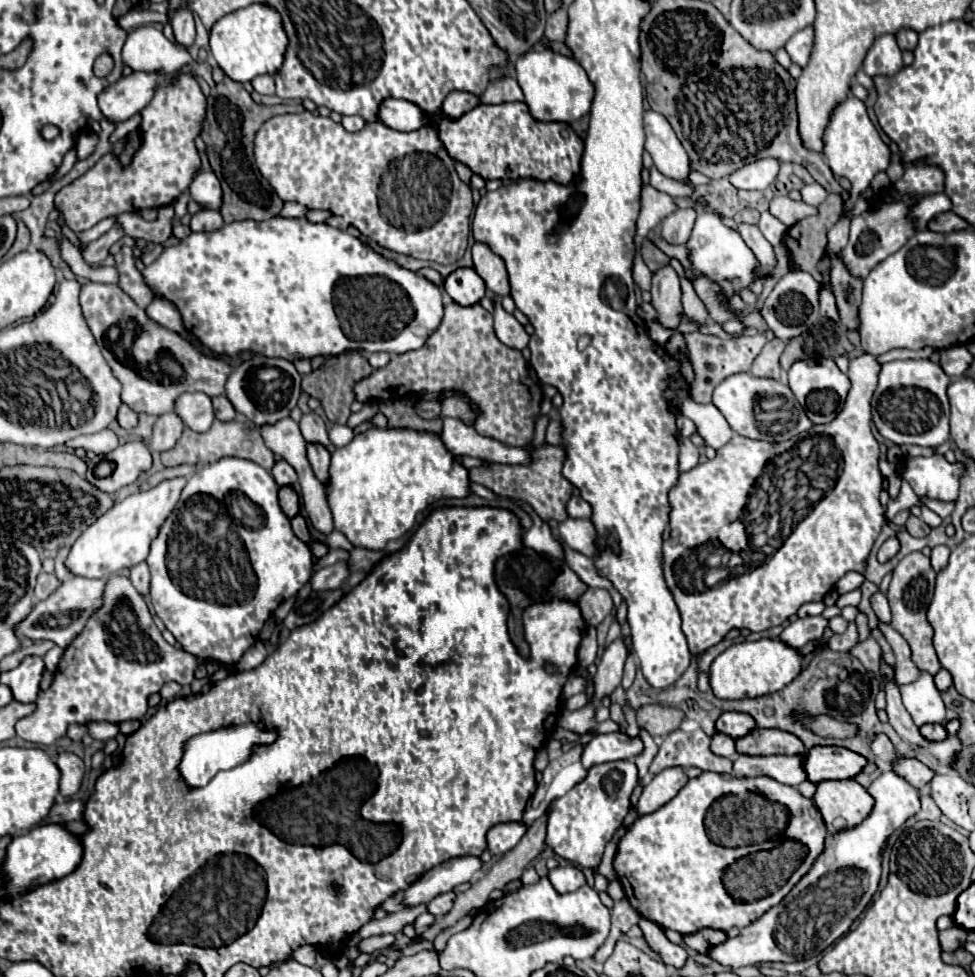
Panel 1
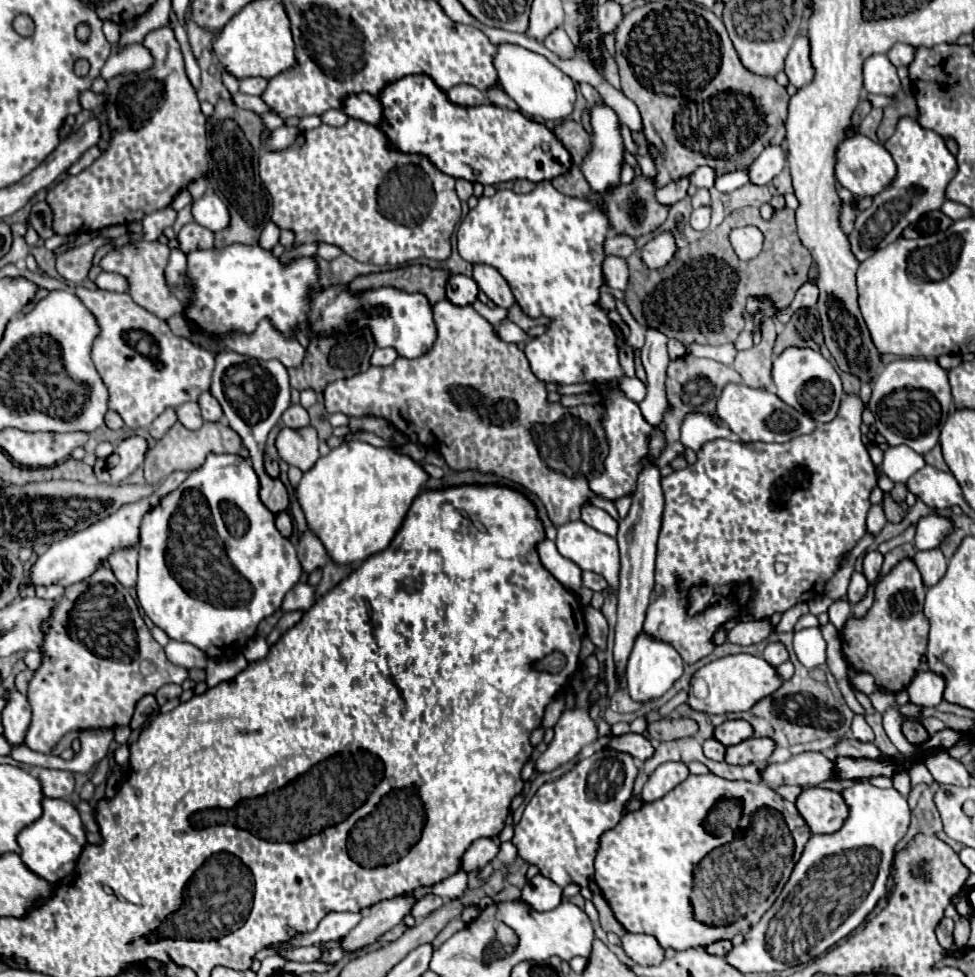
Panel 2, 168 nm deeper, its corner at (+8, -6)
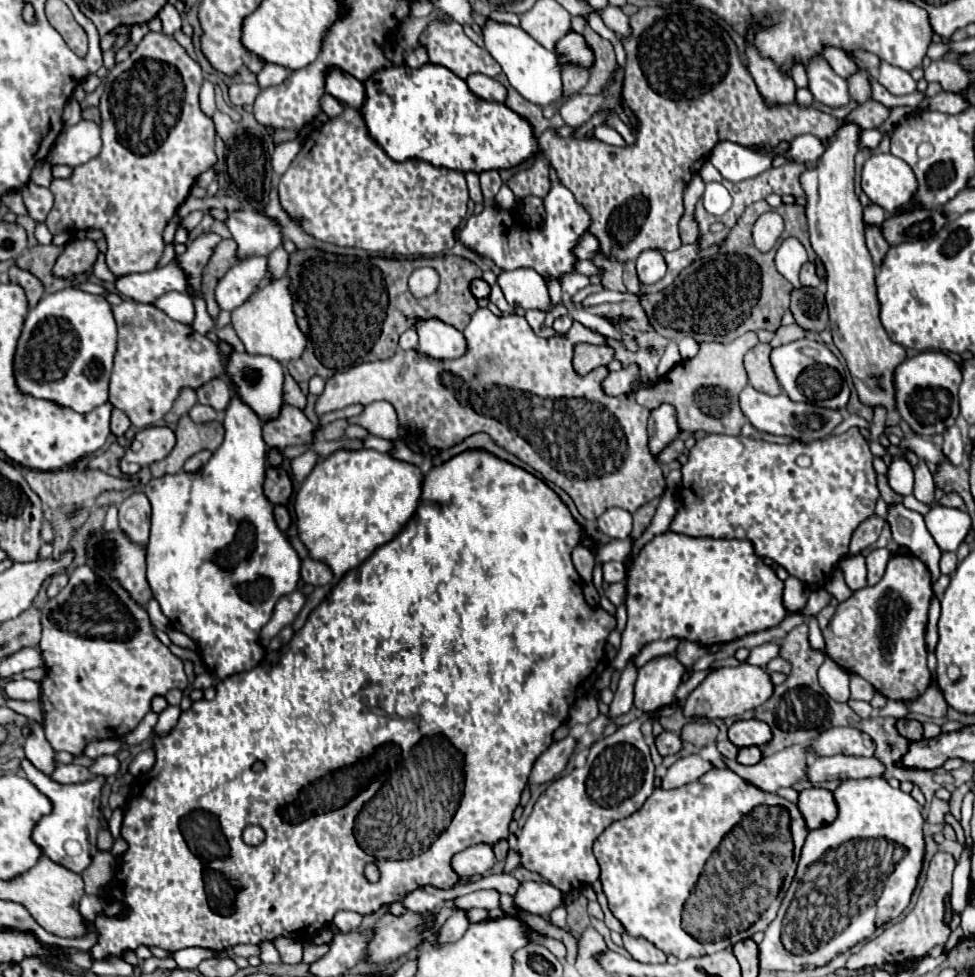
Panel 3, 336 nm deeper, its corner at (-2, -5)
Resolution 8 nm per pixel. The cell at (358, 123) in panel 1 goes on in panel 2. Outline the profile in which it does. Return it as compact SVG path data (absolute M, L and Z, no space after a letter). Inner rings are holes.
M327 110L323 116L321 116L321 120L325 122L325 124L329 124L329 126L343 126L349 118L347 118L347 114L343 112L343 110Z

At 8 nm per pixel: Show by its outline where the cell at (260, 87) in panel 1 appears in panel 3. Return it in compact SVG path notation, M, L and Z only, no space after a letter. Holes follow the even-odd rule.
M265 63L265 67L257 75L257 81L265 89L265 87L271 87L271 85L281 85L287 79L287 75L289 75L289 69L277 67L275 63Z

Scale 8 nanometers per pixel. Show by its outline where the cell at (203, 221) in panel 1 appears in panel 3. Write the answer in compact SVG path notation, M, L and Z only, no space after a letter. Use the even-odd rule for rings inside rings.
M205 233L205 235L199 235L195 241L191 241L183 255L175 255L175 263L177 267L181 267L181 271L185 271L185 275L189 275L189 283L197 283L197 287L201 287L203 267L207 265L219 241L221 237L213 233Z

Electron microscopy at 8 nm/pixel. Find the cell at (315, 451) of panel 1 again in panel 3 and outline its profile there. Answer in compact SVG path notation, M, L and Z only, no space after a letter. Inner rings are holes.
M285 403L285 407L281 407L281 415L277 419L263 423L263 441L275 449L285 449L289 445L289 437L299 437L301 443L311 443L313 435L315 435L315 425L303 415L301 409L289 407L289 403Z

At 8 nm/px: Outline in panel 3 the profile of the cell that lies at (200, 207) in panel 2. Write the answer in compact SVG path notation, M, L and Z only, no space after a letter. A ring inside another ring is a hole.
M261 211L229 213L225 223L237 243L237 261L245 261L249 257L267 257L283 243L279 223Z

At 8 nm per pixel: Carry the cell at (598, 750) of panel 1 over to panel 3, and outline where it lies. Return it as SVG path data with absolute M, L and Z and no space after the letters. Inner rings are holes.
M663 731L663 733L655 739L655 743L657 743L657 749L659 749L659 753L661 753L663 757L665 757L665 755L679 753L679 751L683 749L681 737L675 735L675 733L671 733L671 731Z

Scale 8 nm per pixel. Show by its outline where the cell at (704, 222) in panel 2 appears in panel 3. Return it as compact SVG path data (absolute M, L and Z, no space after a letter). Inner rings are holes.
M707 183L703 203L711 215L721 217L731 207L731 193L721 183Z

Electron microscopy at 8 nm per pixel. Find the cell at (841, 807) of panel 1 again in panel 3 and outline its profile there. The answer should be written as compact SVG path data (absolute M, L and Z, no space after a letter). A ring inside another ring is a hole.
M805 789L799 793L797 807L805 819L807 829L819 829L835 821L837 805L833 793L827 789Z

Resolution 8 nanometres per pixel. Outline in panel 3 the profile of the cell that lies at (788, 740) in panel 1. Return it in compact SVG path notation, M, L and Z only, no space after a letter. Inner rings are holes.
M743 747L739 749L739 755L737 755L737 761L741 765L753 765L761 759L761 749L759 747Z

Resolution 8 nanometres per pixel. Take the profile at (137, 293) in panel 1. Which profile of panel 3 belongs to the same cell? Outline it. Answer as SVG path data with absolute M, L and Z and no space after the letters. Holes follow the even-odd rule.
M149 31L141 41L139 45L135 47L135 51L129 55L127 61L115 65L109 75L107 75L107 81L105 81L105 93L101 95L101 103L99 103L99 111L101 111L101 139L103 139L103 149L101 153L91 159L89 163L83 163L83 165L77 165L73 167L73 173L71 177L67 179L53 179L51 181L51 193L55 195L55 205L53 209L49 211L47 219L45 219L45 225L49 227L49 231L53 235L61 233L63 229L67 231L79 231L79 229L101 229L101 233L105 235L107 239L107 257L105 257L105 263L109 267L109 271L113 275L127 275L127 273L137 273L137 271L153 271L157 261L161 259L163 255L163 249L165 249L165 243L163 243L163 229L167 225L167 221L177 213L179 205L187 199L189 191L191 191L191 185L195 183L197 175L201 171L205 171L207 167L215 165L217 163L217 155L215 155L215 127L213 127L213 121L209 117L203 115L203 111L199 109L199 89L201 89L201 83L203 83L203 71L201 67L185 53L185 49L175 41L171 39L169 35L163 35L163 33L155 33L155 31ZM141 59L153 59L153 61L161 61L161 63L141 63ZM133 151L151 151L149 155L135 155Z

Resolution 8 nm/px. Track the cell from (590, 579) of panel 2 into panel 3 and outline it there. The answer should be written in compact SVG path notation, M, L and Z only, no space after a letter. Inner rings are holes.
M621 561L603 563L603 579L605 583L617 583L625 579L625 565Z

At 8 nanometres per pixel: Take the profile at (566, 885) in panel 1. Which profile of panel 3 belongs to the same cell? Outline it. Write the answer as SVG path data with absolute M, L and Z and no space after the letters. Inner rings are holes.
M527 881L519 885L517 893L513 895L513 909L505 915L515 917L515 907L531 915L545 915L545 913L551 913L561 903L563 903L563 893L551 883Z

